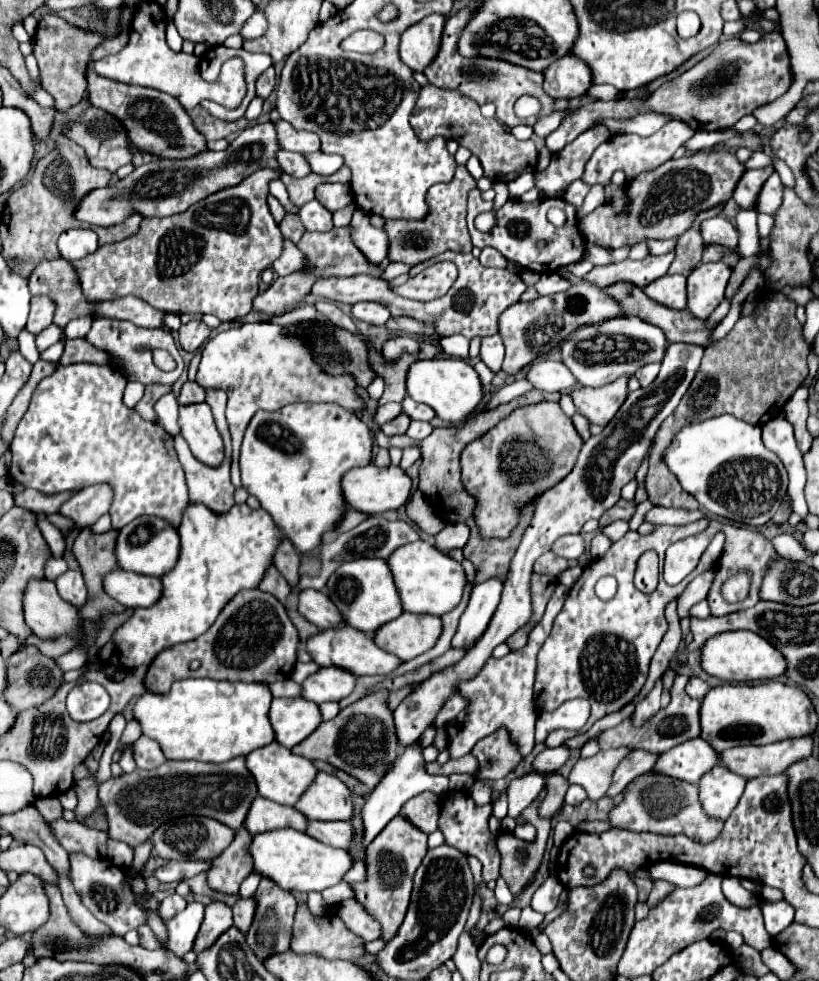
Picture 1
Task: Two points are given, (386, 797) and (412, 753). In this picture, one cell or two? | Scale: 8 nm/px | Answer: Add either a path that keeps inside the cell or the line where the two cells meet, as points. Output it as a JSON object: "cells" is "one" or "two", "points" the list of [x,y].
{"cells":"one","points":[[400,775]]}

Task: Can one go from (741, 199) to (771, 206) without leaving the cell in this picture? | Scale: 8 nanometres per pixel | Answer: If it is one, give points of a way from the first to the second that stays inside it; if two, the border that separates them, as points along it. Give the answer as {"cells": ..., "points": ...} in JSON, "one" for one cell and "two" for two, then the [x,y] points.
{"cells":"two","points":[[757,211],[759,205],[760,192],[763,190],[764,184],[768,181],[768,178],[770,178],[770,176],[775,171]]}

